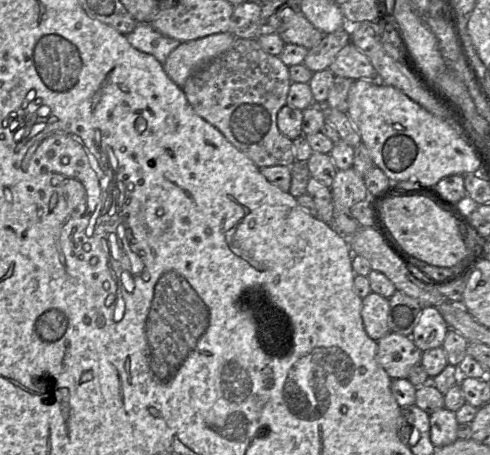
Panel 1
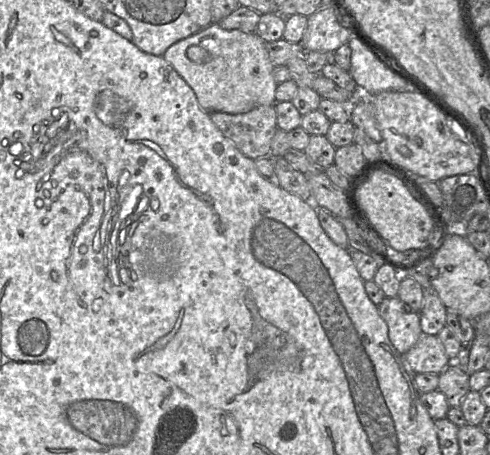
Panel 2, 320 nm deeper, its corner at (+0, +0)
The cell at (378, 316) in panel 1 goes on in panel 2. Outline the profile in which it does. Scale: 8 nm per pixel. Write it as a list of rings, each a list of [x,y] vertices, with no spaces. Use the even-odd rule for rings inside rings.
[[[385,297],[378,312],[388,326],[388,336],[395,349],[404,355],[422,336],[420,315],[398,297]]]

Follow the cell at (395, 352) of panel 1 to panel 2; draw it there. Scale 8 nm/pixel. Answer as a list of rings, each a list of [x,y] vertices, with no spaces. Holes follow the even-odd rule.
[[[422,333],[416,344],[403,356],[415,374],[426,372],[440,374],[451,363],[437,335]]]

